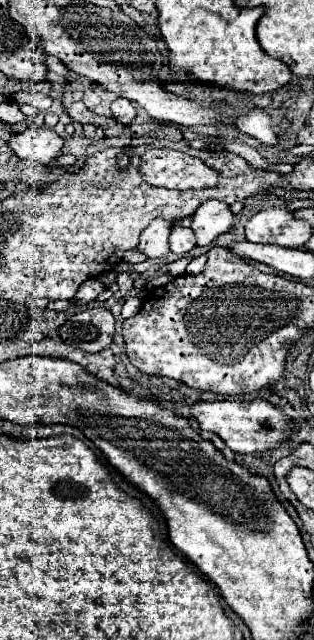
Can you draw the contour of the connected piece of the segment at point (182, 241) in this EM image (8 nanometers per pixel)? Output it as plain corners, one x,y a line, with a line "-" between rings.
174,226
170,232
170,250
176,254
188,254
196,246
196,238
192,228

